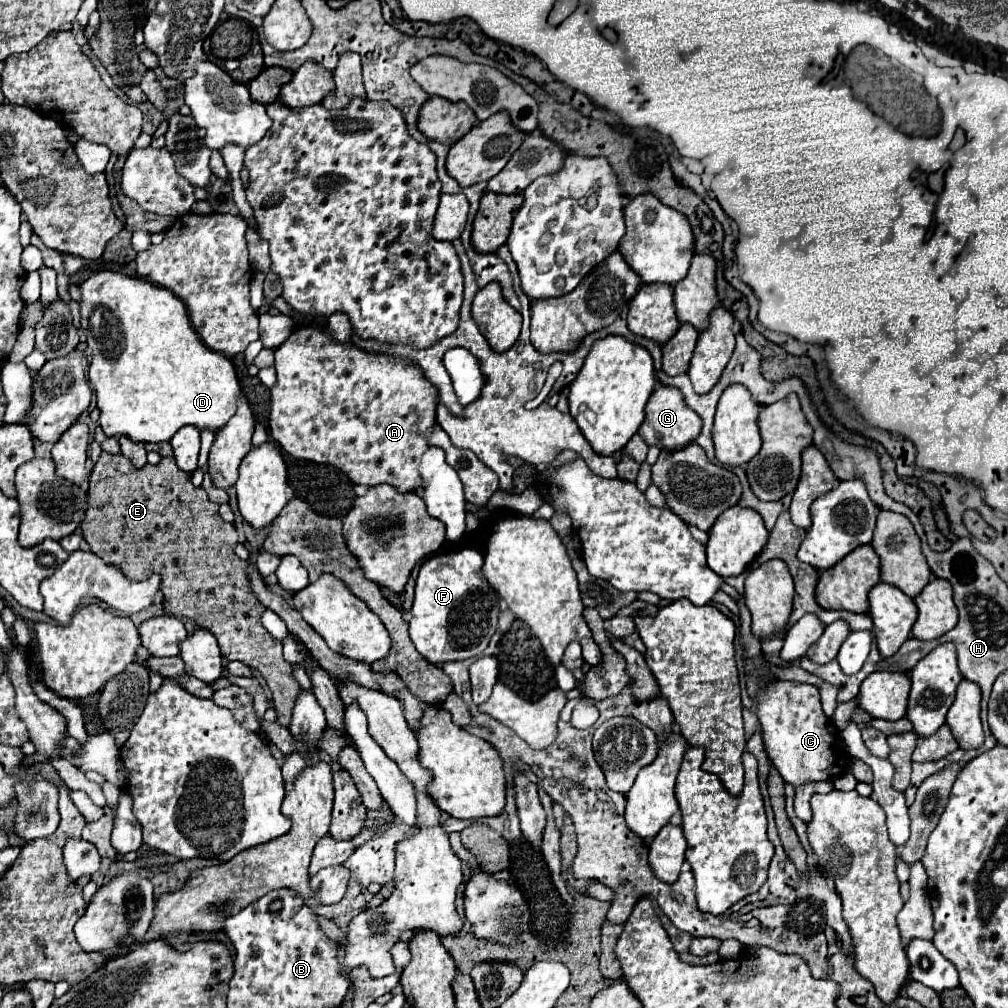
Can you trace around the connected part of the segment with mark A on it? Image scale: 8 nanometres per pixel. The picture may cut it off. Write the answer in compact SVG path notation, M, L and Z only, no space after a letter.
M304 326L304 328L294 330L290 334L290 338L276 350L276 376L278 376L278 382L272 388L270 434L290 456L294 456L298 460L314 460L318 464L332 464L332 466L340 468L354 484L374 486L374 484L386 482L386 484L396 486L400 492L412 492L418 488L418 462L428 446L422 432L426 432L426 430L430 430L430 426L434 426L434 408L438 402L434 386L424 378L424 374L418 366L414 366L412 362L392 358L392 356L384 356L384 354L366 354L352 344L334 342L322 328L306 328Z

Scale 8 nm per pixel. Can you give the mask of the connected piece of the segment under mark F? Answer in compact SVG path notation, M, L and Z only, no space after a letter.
M474 548L430 556L418 572L410 620L410 638L416 650L432 664L480 656L498 622L498 594L482 574L484 558Z

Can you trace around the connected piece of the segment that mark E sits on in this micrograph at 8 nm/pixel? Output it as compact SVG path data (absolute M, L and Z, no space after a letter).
M102 452L90 474L88 508L80 530L90 550L106 564L118 566L130 580L142 580L154 572L162 574L160 590L164 594L166 612L172 616L192 618L198 626L208 628L216 636L220 652L226 660L240 660L252 670L258 670L272 690L278 722L282 726L290 724L290 710L300 684L292 678L292 666L282 658L282 644L276 642L260 622L266 608L250 588L246 560L238 558L234 552L238 544L236 526L220 518L218 504L208 498L202 486L192 484L190 474L180 470L172 456L162 458L156 466L146 464L136 468L122 454Z

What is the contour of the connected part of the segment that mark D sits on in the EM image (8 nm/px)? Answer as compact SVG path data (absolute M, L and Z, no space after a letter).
M98 270L94 274L90 274L88 280L84 280L80 286L80 330L86 334L86 344L92 348L92 362L90 362L90 370L88 370L88 380L92 382L94 390L96 390L96 398L98 398L98 408L100 408L100 426L104 430L106 436L128 436L134 442L168 442L178 428L186 426L186 424L194 424L202 428L212 428L218 430L220 426L224 426L236 412L236 400L240 396L240 384L234 372L232 362L210 350L208 346L204 346L196 332L192 330L186 306L182 304L180 298L176 298L170 290L156 286L144 278L130 278L126 274L120 272L112 272L112 270Z

